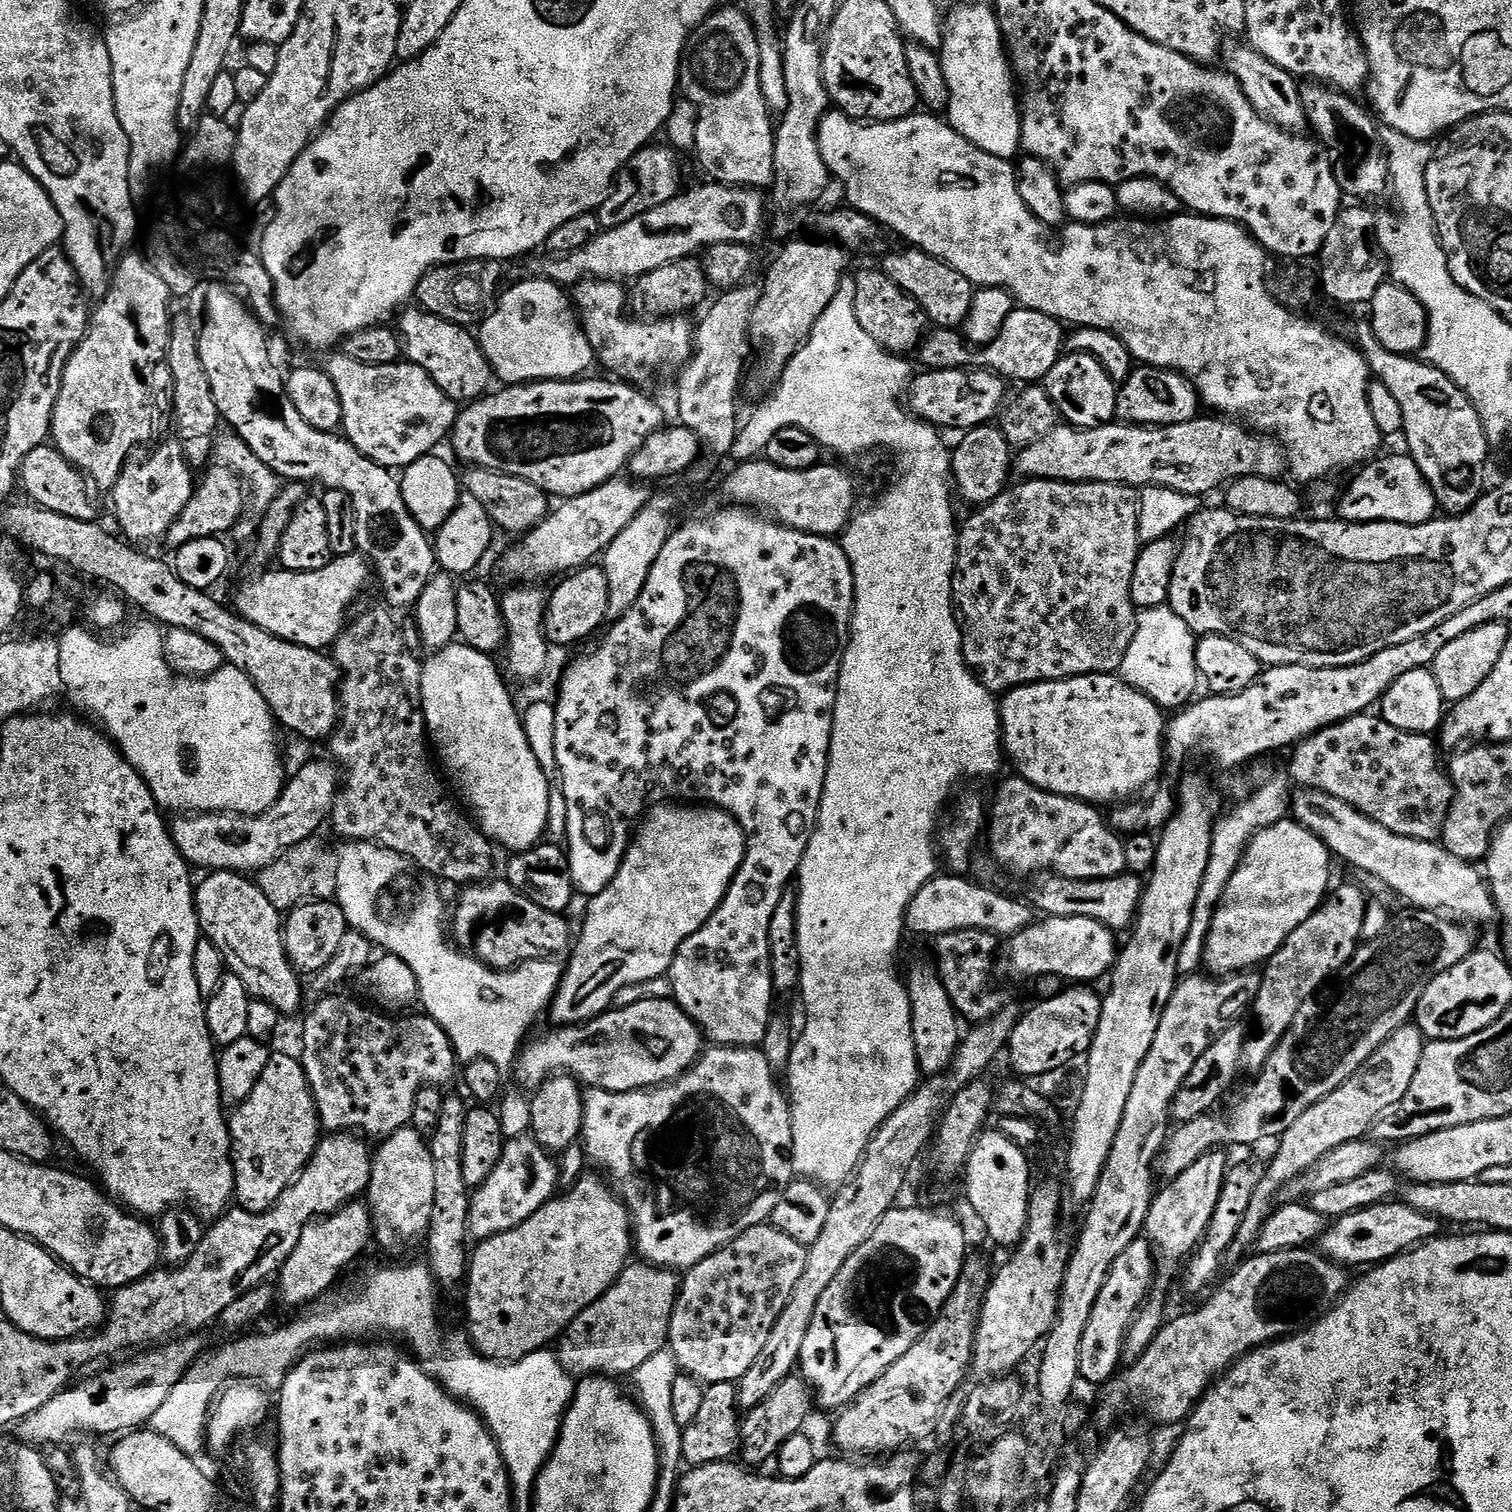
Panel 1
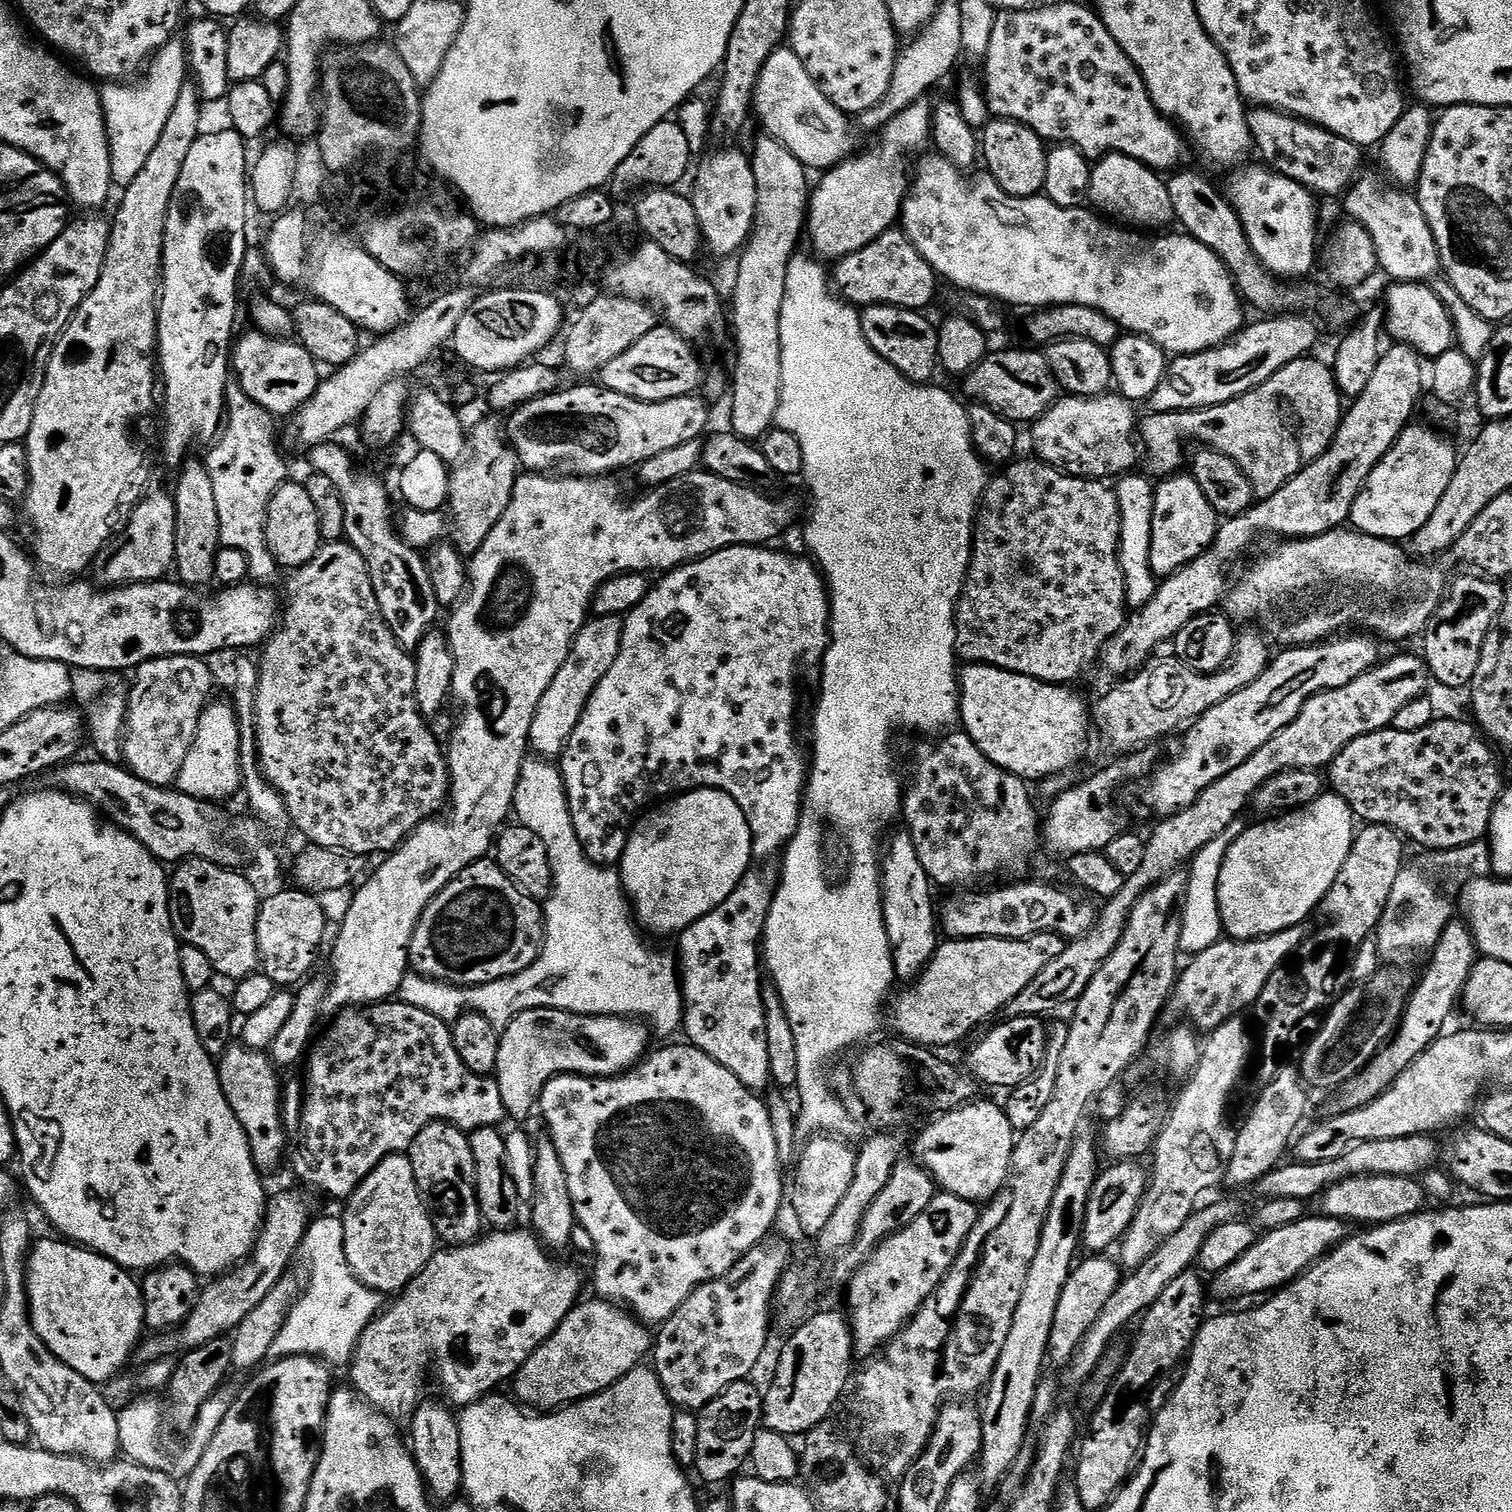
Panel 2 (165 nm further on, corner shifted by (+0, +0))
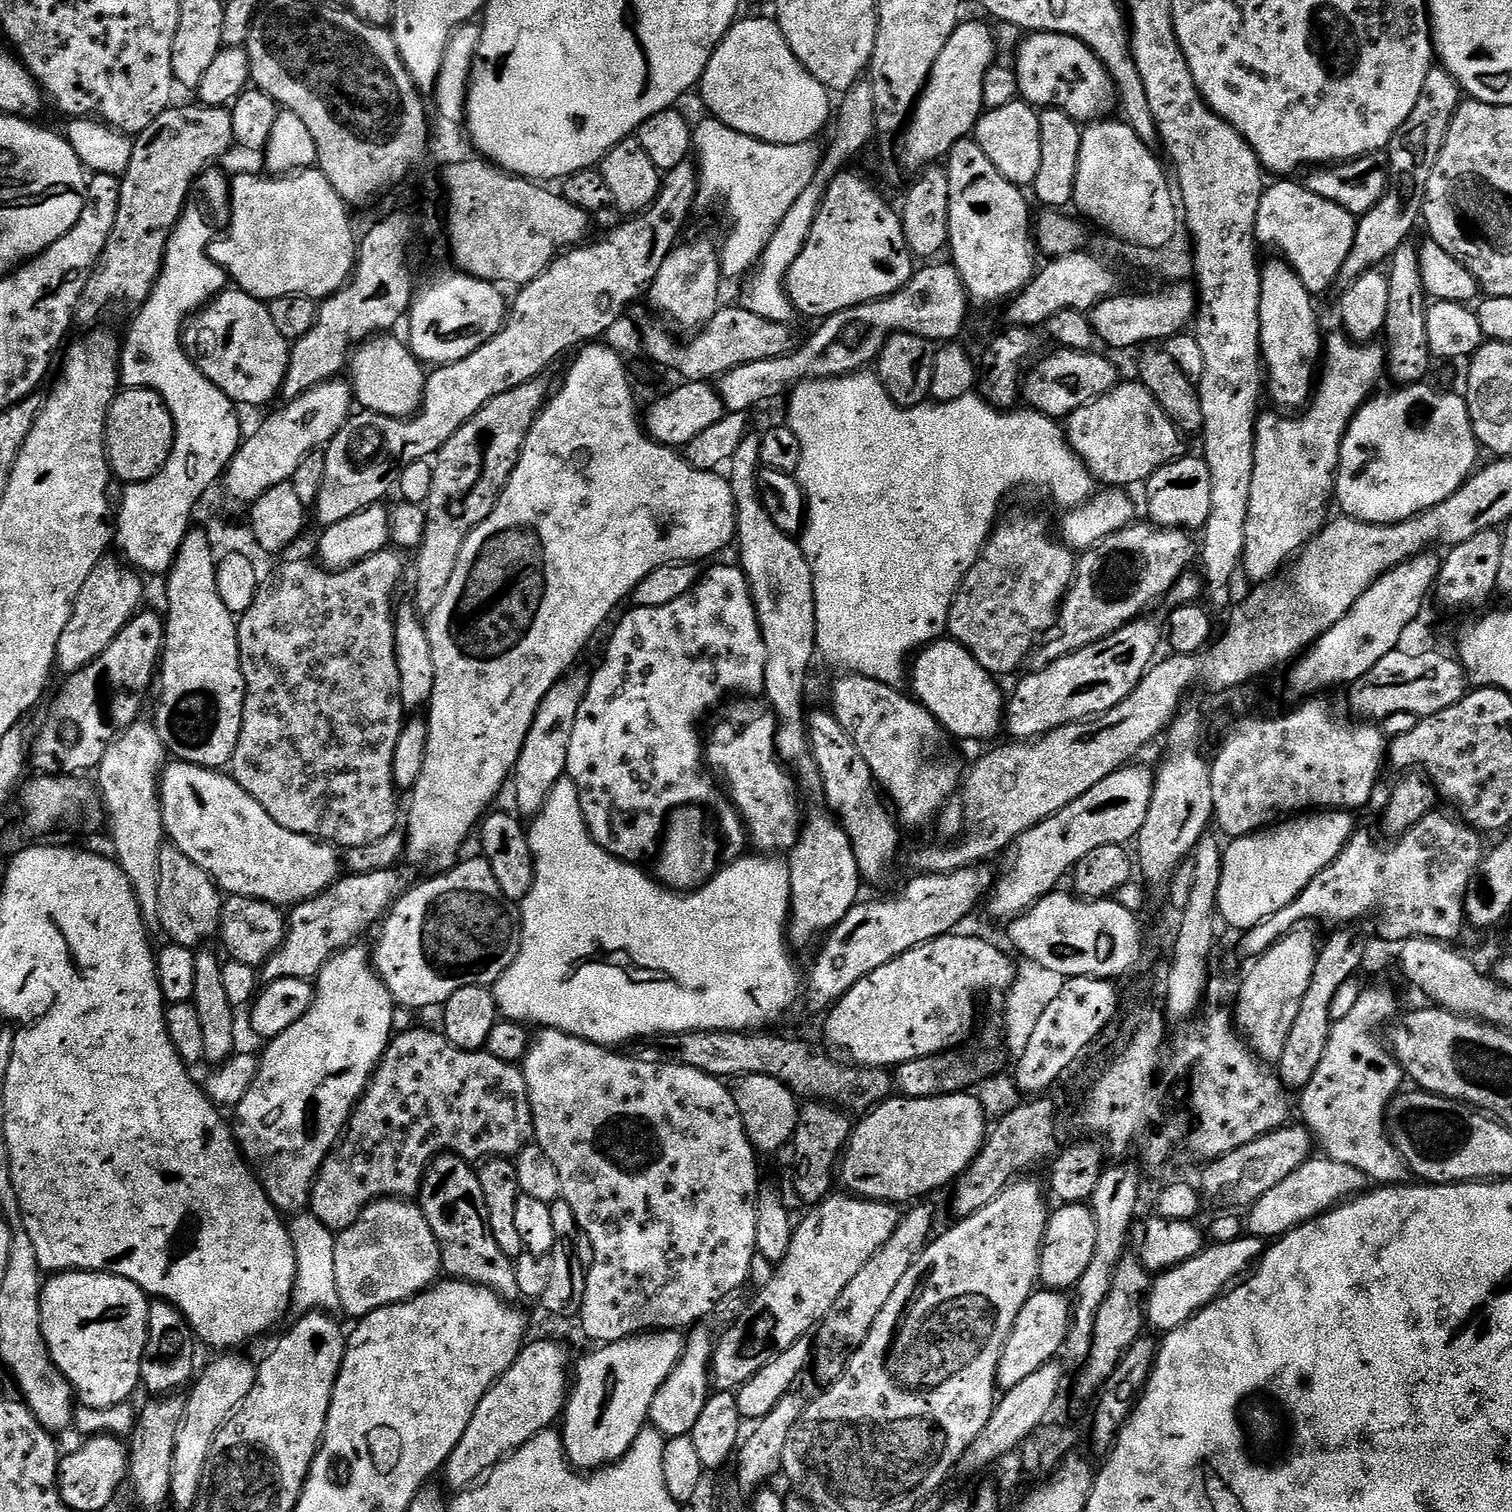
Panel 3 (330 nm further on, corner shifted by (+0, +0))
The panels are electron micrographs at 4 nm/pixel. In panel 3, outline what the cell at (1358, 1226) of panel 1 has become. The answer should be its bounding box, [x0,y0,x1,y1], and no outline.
[1146,1234,1265,1334]

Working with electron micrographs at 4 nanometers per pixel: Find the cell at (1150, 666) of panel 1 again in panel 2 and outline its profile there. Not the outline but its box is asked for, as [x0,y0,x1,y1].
[1114,474,1157,610]

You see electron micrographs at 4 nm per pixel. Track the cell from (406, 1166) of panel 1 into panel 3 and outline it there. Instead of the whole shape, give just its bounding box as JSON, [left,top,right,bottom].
[334,1198,441,1318]

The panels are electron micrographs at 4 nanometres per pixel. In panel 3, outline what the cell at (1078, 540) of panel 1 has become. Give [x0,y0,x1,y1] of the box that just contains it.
[947,516,1077,678]

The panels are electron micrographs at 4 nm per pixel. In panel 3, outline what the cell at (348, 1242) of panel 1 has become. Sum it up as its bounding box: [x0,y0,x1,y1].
[171,1354,257,1510]

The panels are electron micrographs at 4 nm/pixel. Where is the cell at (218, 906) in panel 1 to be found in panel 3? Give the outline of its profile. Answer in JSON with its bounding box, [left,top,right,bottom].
[158,846,225,949]

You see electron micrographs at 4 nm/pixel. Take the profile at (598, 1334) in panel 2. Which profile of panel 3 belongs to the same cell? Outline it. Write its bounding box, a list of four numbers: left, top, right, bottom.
[442,1340,570,1490]

